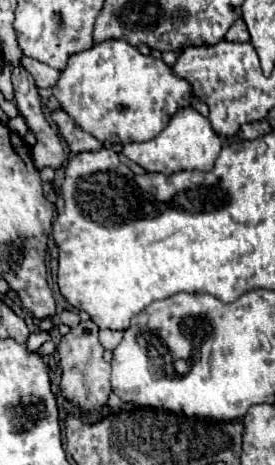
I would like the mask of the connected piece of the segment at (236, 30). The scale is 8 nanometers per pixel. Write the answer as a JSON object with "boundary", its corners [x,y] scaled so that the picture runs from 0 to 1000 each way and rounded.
{"boundary":[[[876,39],[825,65],[818,86],[825,90],[905,90],[913,86],[905,82],[905,69],[898,69],[898,56],[891,56],[891,47]]]}

